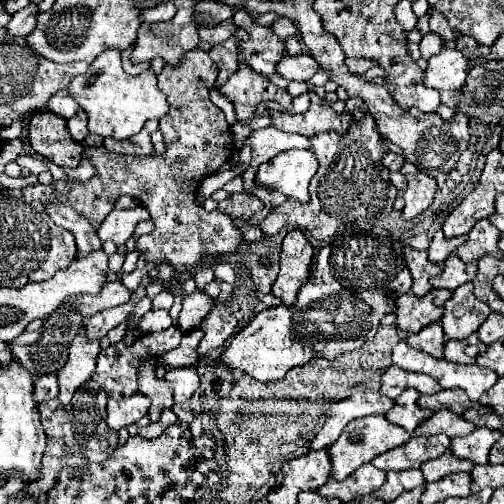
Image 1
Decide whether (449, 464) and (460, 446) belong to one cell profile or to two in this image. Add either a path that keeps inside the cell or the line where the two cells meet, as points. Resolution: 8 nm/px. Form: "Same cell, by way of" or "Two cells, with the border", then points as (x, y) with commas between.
Two cells, with the border (450, 450), (455, 457), (458, 457), (459, 459), (472, 461), (474, 464)

